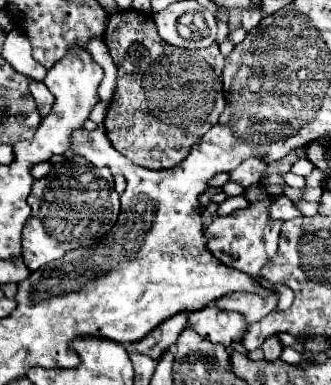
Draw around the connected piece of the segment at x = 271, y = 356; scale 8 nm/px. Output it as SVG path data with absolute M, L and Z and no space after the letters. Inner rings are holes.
M273 335L273 337L267 337L267 339L263 341L261 349L263 349L263 353L265 353L265 359L267 359L267 361L275 361L275 359L279 359L283 345L281 345L281 339Z

